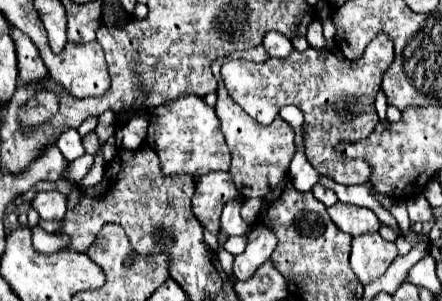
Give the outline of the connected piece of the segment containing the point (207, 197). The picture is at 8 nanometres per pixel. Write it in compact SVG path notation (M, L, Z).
M208 172L206 176L198 178L192 198L192 212L204 230L210 234L220 232L220 214L224 200L232 200L232 196L238 196L238 190L232 184L230 172Z

